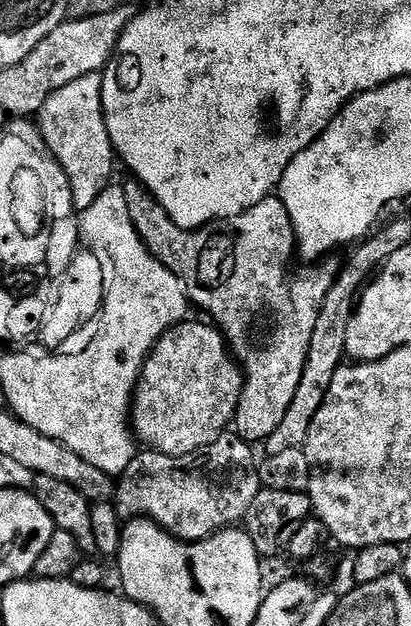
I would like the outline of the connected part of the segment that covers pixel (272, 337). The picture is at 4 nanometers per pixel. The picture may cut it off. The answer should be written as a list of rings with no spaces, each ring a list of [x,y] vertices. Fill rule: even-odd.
[[[138,181],[124,182],[122,184],[125,193],[125,209],[129,209],[129,221],[133,221],[133,225],[137,229],[137,233],[141,237],[143,244],[149,249],[149,253],[153,253],[153,257],[157,257],[157,261],[161,261],[161,265],[165,265],[172,273],[179,276],[183,283],[183,288],[187,291],[187,298],[192,304],[195,303],[204,311],[206,318],[210,320],[214,326],[218,327],[223,333],[223,338],[227,341],[227,346],[235,360],[239,364],[243,372],[243,392],[239,398],[239,404],[235,410],[233,420],[234,434],[238,435],[246,443],[252,445],[262,444],[273,433],[273,429],[277,429],[277,425],[281,425],[281,421],[285,417],[289,404],[293,401],[293,393],[297,393],[297,385],[301,385],[301,373],[305,373],[305,357],[309,353],[309,341],[313,341],[313,329],[317,326],[317,313],[321,313],[321,305],[325,305],[325,293],[329,293],[329,289],[333,285],[337,274],[336,264],[323,261],[318,265],[307,265],[304,271],[291,271],[291,258],[294,260],[297,255],[295,246],[295,234],[293,233],[293,225],[289,221],[289,213],[285,209],[285,205],[278,197],[268,197],[257,201],[257,205],[253,205],[253,209],[249,209],[245,213],[241,213],[237,217],[229,217],[228,219],[219,219],[216,223],[206,223],[204,227],[198,231],[186,231],[181,229],[169,217],[169,213],[165,213],[165,209],[161,209],[161,205],[157,202],[146,187]]]

